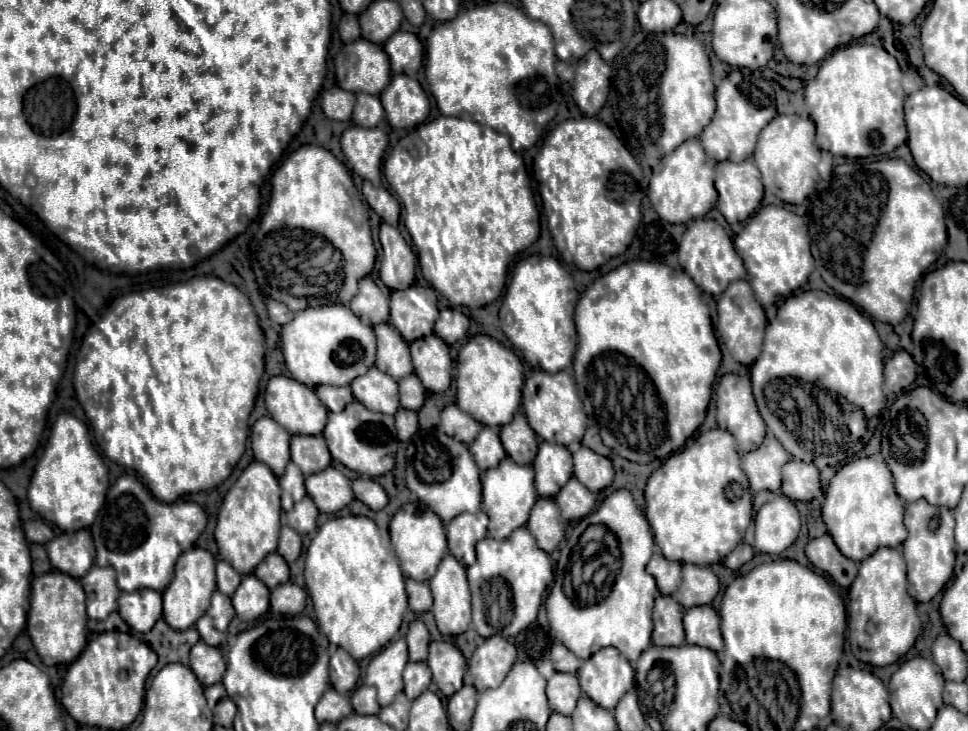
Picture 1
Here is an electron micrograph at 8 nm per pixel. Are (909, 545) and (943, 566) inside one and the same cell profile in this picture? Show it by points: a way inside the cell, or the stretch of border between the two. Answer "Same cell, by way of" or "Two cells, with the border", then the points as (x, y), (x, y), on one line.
Same cell, by way of (938, 567)

